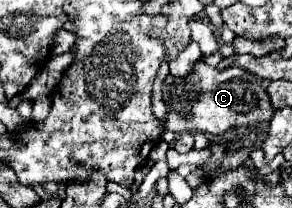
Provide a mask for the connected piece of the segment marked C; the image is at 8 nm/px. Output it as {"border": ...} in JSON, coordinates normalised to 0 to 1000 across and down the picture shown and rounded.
{"border":[[[685,274],[658,341],[637,370],[596,370],[596,399],[562,409],[555,486],[568,495],[568,620],[596,639],[719,639],[747,649],[781,620],[877,620],[890,591],[925,582],[938,524],[925,505],[925,466],[897,418],[897,380],[822,332],[740,332],[705,313],[699,274]]]}

